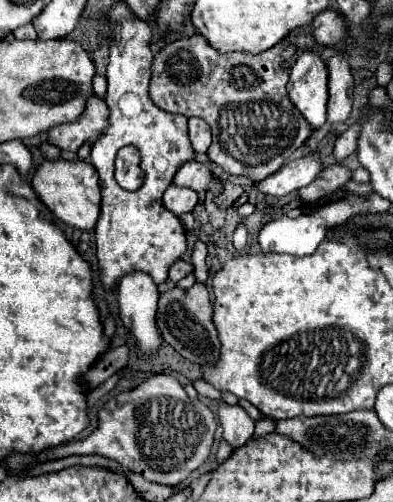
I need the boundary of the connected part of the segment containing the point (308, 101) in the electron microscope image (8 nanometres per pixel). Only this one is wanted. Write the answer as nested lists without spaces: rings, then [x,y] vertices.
[[[306,51],[296,59],[288,81],[288,95],[314,129],[326,123],[328,71],[320,55]]]

